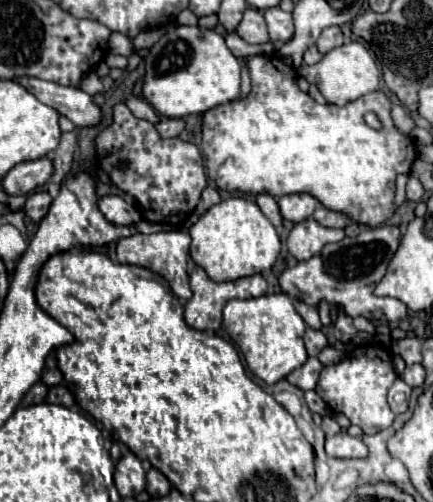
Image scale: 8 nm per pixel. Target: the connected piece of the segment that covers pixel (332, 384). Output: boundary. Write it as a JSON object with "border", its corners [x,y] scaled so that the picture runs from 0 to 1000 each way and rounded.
{"border":[[[834,687],[801,703],[792,719],[746,731],[727,779],[764,819],[801,827],[815,847],[829,847],[838,855],[838,863],[861,867],[894,855],[912,835],[894,807],[894,779],[912,755],[917,747],[908,739],[903,703],[880,687]]]}

